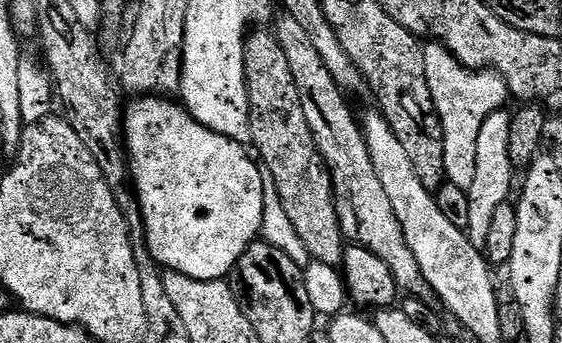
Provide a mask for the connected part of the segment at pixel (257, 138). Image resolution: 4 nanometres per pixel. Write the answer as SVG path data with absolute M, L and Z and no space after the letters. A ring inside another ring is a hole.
M268 29L253 30L244 41L251 146L254 151L256 147L255 154L267 178L274 181L282 209L286 209L286 217L290 217L294 233L302 237L309 256L317 263L339 268L344 261L346 240L338 221L332 178L318 153L310 125L306 125L298 85L294 85L294 73L290 73L290 61L286 61L286 53L282 53L275 34L264 30Z

